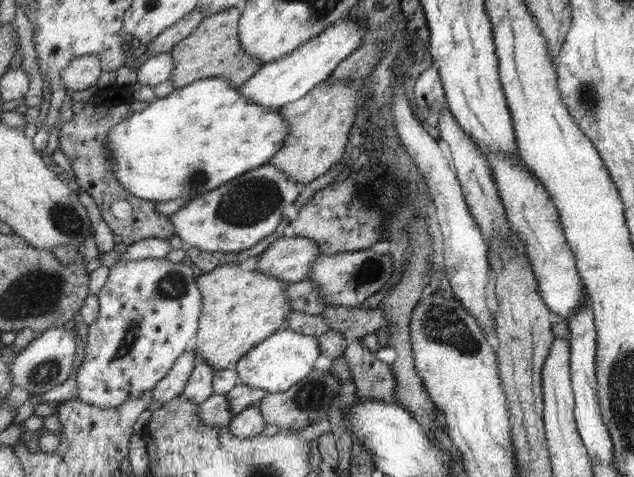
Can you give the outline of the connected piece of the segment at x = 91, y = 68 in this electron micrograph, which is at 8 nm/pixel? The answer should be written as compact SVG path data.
M88 54L75 58L63 70L62 79L70 91L86 90L96 85L102 70L98 54Z

